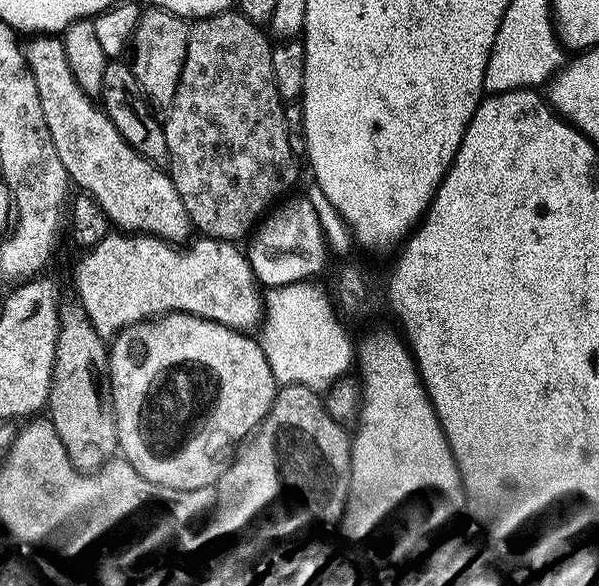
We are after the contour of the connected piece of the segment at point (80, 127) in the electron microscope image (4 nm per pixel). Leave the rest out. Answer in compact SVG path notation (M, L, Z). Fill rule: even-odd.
M39 34L34 38L26 41L25 51L27 53L27 65L31 68L33 78L37 82L37 94L41 94L41 110L45 110L45 126L49 126L49 134L53 138L53 146L57 146L57 158L61 158L61 166L65 166L70 183L76 184L76 189L89 192L93 198L97 198L97 202L101 206L101 210L105 210L107 219L118 231L128 234L142 234L145 236L155 236L160 242L164 243L169 250L183 250L191 239L196 239L197 229L193 218L189 214L189 206L185 206L185 202L181 198L181 194L177 194L177 186L171 180L168 173L163 172L159 165L149 162L145 158L141 158L141 154L137 154L137 150L133 150L133 146L129 146L129 142L125 142L125 138L121 138L121 134L117 130L117 126L113 126L113 122L103 111L102 107L92 97L85 94L85 90L81 90L81 86L77 86L77 78L73 78L73 70L69 70L69 58L65 58L65 46L62 39L56 38L51 34Z

